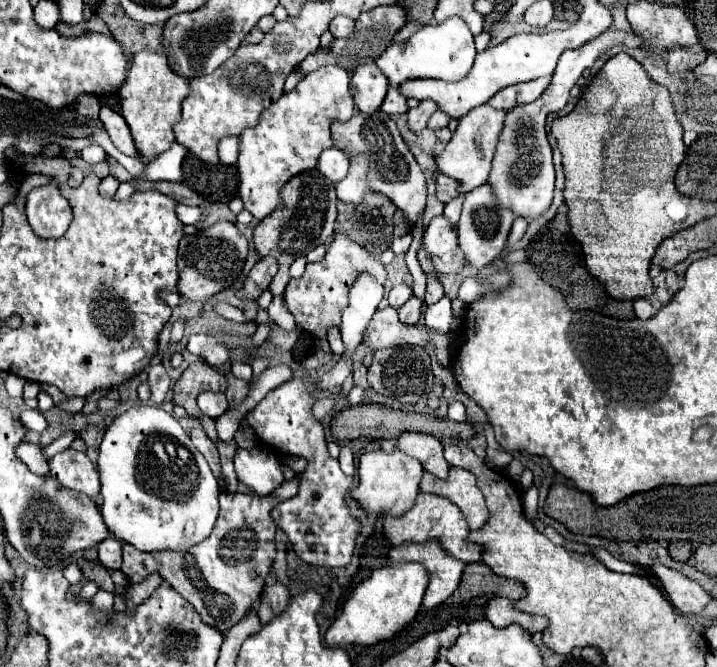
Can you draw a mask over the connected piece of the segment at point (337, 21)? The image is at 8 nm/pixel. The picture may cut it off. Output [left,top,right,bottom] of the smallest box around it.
[328,15,354,37]

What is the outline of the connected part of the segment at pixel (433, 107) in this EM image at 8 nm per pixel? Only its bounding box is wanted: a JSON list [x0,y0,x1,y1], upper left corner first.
[408,99,440,133]

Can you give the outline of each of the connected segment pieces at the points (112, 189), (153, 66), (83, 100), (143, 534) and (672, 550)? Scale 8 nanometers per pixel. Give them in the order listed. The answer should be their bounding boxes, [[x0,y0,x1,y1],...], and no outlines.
[[100,175,120,197],[120,51,190,163],[74,95,100,119],[98,407,218,551],[668,541,692,563]]

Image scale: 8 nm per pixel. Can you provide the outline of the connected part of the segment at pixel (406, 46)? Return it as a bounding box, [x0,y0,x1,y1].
[374,17,476,87]

